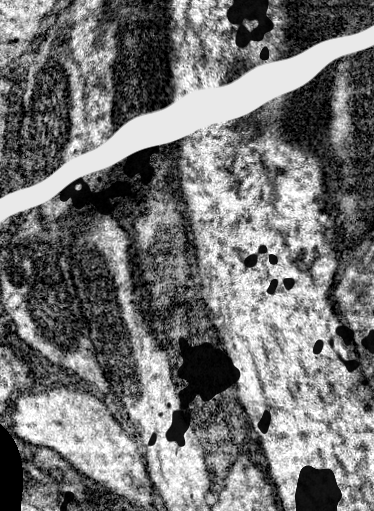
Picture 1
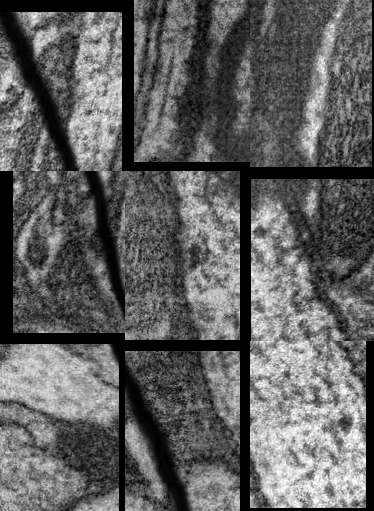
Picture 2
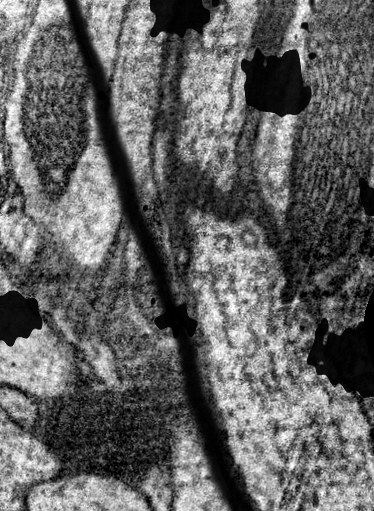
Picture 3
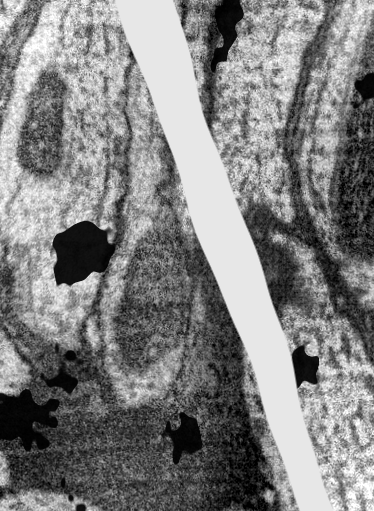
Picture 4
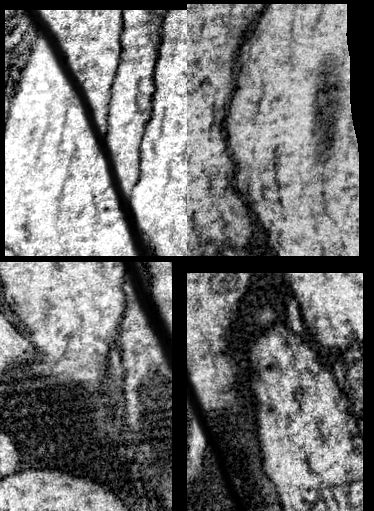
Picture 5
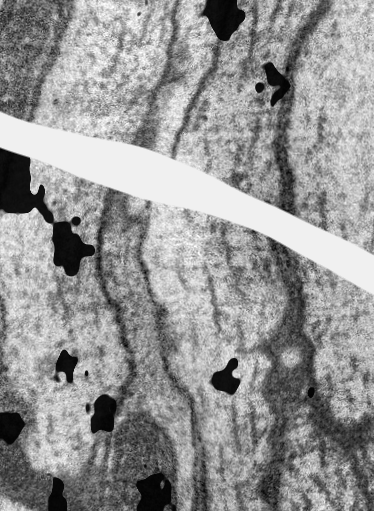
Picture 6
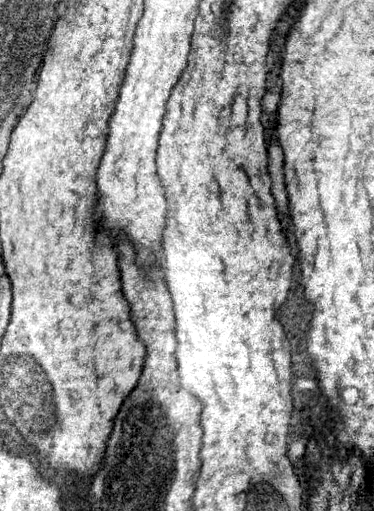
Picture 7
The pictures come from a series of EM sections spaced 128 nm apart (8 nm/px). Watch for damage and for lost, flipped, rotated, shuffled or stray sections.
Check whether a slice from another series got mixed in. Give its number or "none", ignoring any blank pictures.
none

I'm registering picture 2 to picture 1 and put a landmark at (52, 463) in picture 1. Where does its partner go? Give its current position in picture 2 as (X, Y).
(46, 427)

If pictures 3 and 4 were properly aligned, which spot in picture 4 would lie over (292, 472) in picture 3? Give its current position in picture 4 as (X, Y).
(337, 472)

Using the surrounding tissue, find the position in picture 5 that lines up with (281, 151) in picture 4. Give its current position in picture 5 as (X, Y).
(222, 150)

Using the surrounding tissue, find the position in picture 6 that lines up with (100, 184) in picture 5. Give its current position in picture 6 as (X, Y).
(86, 224)

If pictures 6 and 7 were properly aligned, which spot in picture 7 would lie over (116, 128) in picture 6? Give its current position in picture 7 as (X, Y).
(104, 123)

